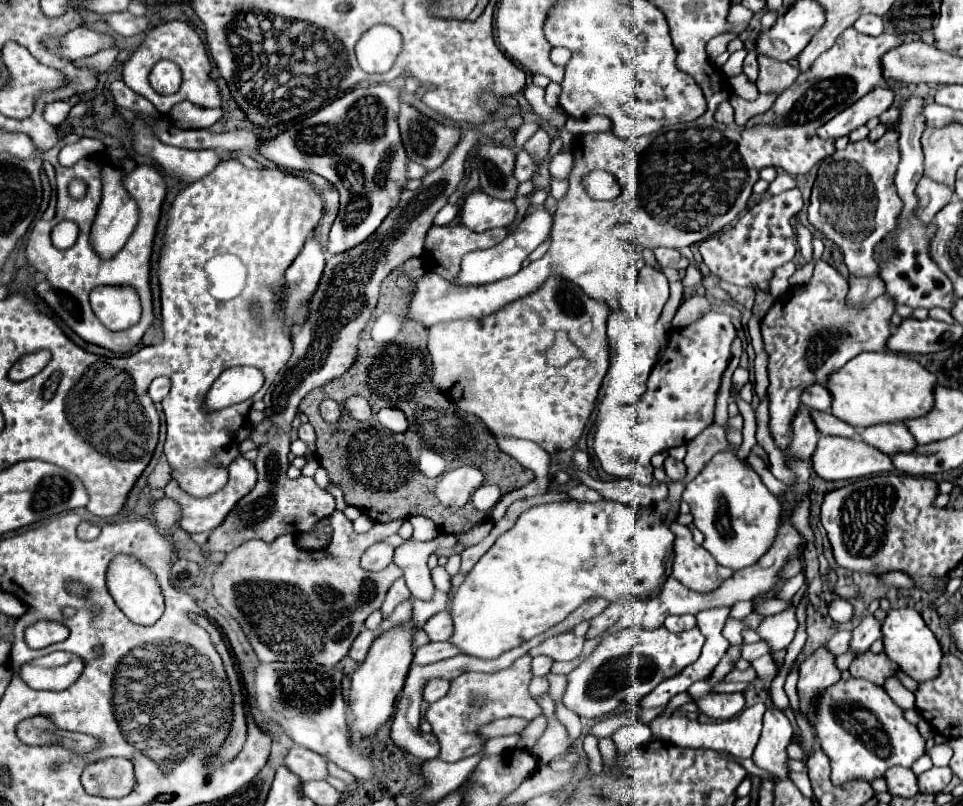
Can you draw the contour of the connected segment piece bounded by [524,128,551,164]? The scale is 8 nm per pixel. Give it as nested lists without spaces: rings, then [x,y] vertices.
[[[538,130],[526,144],[524,144],[524,148],[528,150],[528,152],[532,152],[532,154],[536,154],[536,158],[538,158],[538,164],[544,160],[544,156],[548,154],[550,148],[551,139],[548,136],[546,130]]]

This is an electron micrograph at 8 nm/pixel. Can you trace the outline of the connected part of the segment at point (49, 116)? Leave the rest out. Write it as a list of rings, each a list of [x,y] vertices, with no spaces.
[[[50,102],[50,104],[46,104],[44,118],[46,118],[46,122],[48,122],[48,124],[58,126],[58,124],[68,116],[70,108],[72,108],[72,106],[70,106],[68,102]]]

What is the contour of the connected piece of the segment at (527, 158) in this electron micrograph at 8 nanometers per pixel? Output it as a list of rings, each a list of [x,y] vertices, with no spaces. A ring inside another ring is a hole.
[[[520,150],[518,156],[516,156],[516,168],[514,168],[514,176],[518,182],[526,182],[532,178],[532,174],[536,172],[536,160],[526,152],[526,150]]]

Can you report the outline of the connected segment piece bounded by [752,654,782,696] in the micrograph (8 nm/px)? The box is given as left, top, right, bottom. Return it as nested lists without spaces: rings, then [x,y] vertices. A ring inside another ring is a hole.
[[[766,654],[766,656],[756,658],[756,660],[752,662],[752,668],[756,670],[758,680],[762,682],[762,690],[764,690],[764,692],[770,696],[772,682],[774,682],[774,678],[780,674],[782,664],[778,664],[778,662],[774,660],[774,656],[772,656],[772,654]]]

